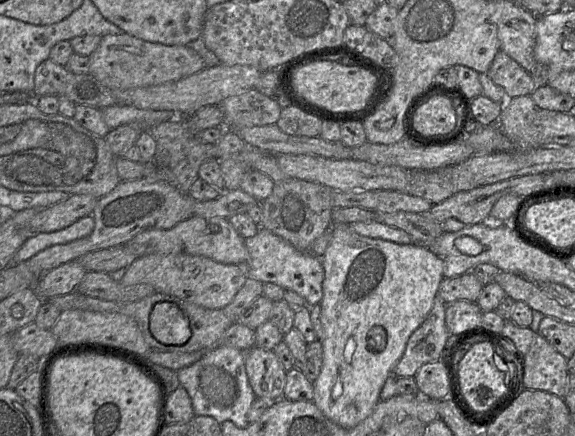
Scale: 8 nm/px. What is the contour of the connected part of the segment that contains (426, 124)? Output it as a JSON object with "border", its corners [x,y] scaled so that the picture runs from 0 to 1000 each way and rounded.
{"border":[[[757,218],[729,243],[718,264],[720,294],[736,310],[784,303],[798,278],[791,234],[774,218]]]}

